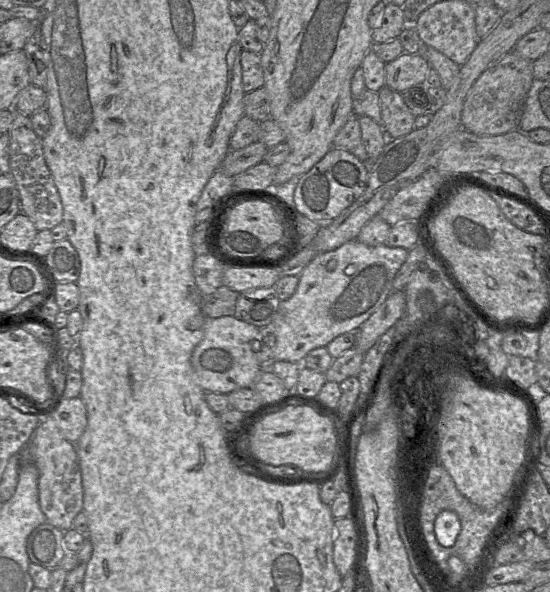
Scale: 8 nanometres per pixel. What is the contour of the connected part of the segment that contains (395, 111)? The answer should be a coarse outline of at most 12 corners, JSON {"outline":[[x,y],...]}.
{"outline":[[379,92],[382,127],[388,138],[414,129],[415,116],[400,92]]}

